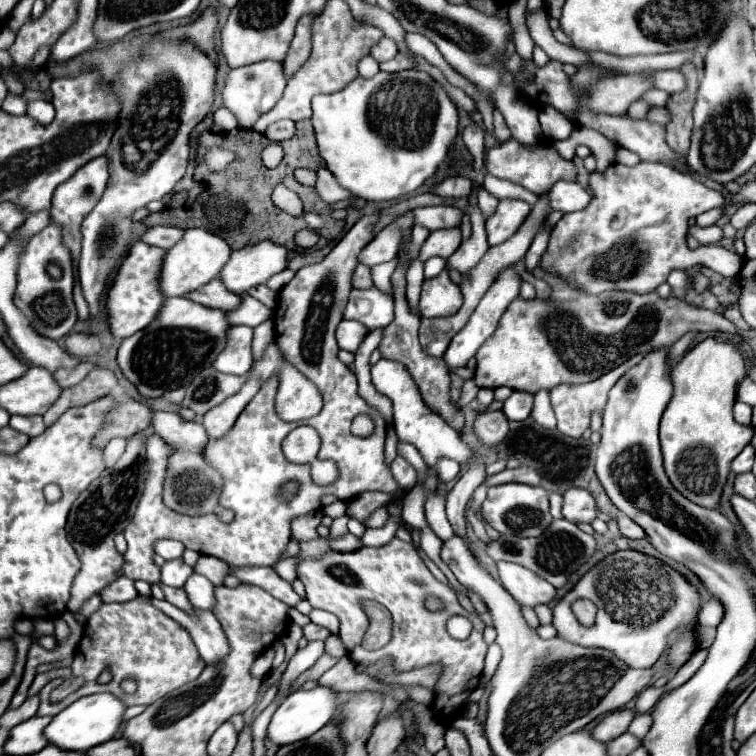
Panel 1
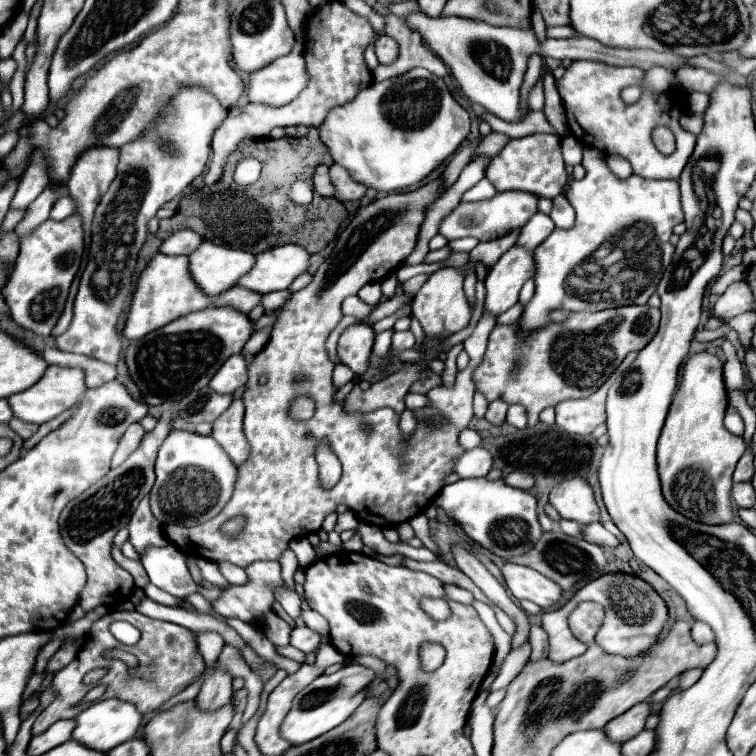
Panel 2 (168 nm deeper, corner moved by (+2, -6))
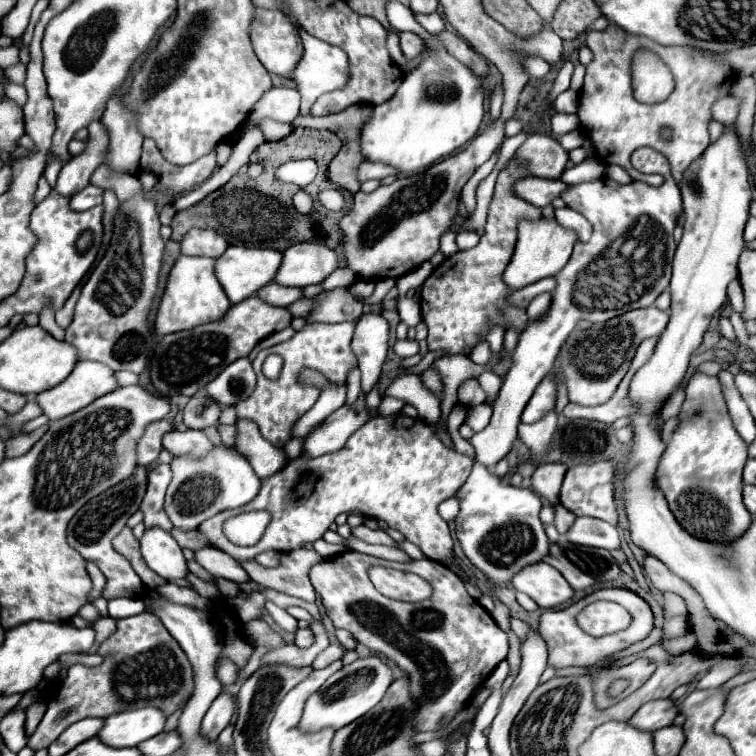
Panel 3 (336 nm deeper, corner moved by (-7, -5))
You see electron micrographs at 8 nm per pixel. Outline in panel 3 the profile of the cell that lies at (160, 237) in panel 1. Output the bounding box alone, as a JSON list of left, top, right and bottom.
[182,229,228,257]

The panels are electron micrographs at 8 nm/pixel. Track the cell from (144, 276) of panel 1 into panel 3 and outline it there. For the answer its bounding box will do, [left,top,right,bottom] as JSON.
[154,255,232,335]

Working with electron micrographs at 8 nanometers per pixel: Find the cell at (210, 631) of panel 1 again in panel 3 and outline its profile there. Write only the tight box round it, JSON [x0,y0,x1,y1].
[200,693,234,739]

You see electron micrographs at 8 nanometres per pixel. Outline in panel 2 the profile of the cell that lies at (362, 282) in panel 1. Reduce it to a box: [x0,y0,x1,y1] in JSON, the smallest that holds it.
[357,282,381,304]

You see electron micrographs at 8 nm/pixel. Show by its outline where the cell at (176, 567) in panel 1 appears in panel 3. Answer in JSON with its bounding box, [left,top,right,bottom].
[140,527,188,581]

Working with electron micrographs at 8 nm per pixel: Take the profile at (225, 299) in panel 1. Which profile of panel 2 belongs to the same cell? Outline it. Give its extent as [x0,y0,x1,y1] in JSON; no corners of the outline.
[211,286,261,314]

